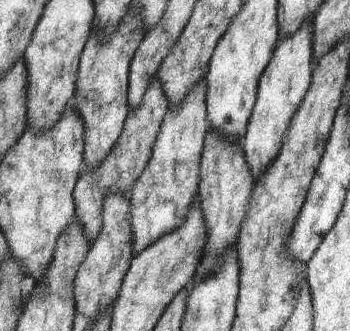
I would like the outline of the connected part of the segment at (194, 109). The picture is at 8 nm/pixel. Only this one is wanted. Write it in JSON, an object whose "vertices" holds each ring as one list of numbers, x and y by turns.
{"vertices":[[204,79,185,98,181,105,168,106,161,122,157,145,153,157,138,182,129,192,130,210,134,235,134,256,142,254,162,238,164,234,176,232,186,220,200,184,200,160,208,126,206,116,206,83]]}

